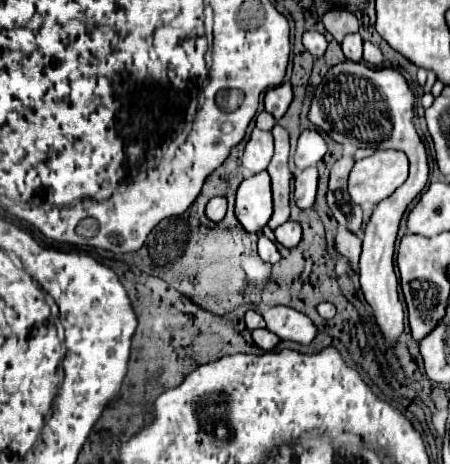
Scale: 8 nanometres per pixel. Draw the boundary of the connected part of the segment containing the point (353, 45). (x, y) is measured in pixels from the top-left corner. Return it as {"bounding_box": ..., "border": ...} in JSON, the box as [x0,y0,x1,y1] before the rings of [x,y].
{"bounding_box":[342,34,362,62],"border":[[[350,34],[350,38],[344,38],[342,42],[344,56],[352,62],[362,62],[362,36],[360,34]]]}

